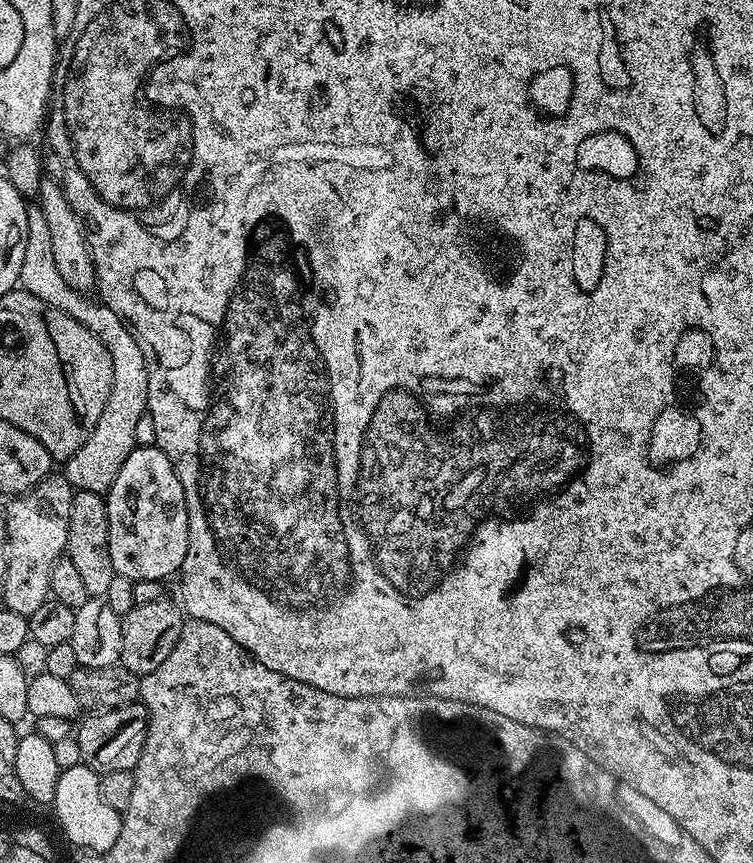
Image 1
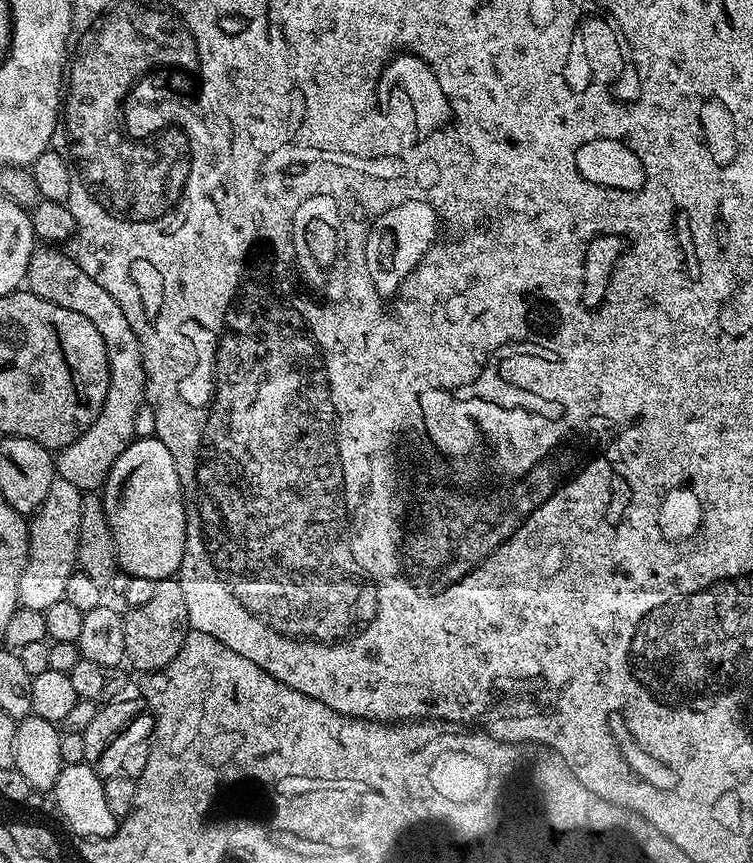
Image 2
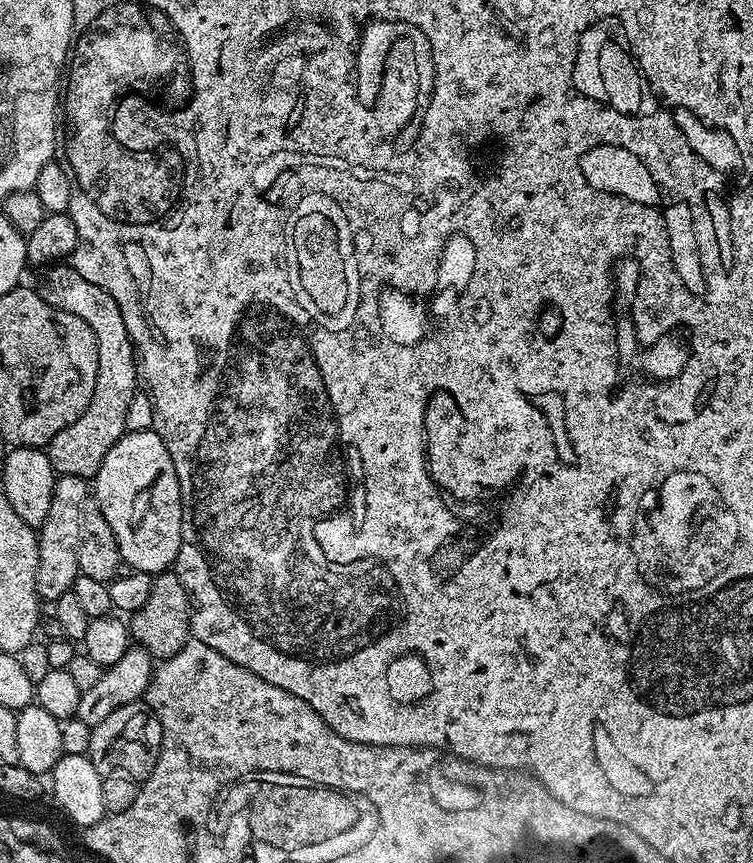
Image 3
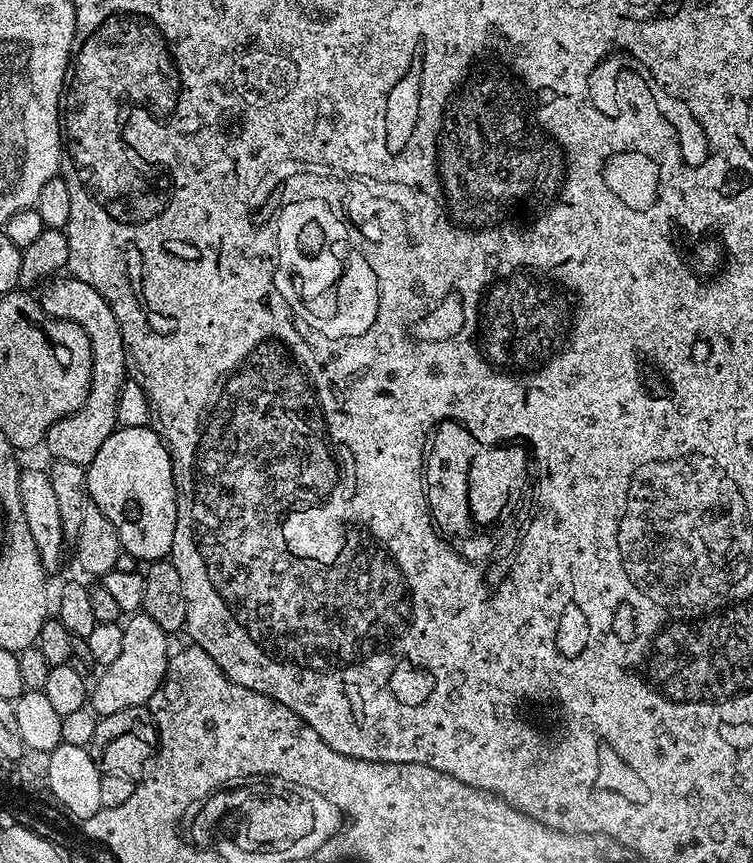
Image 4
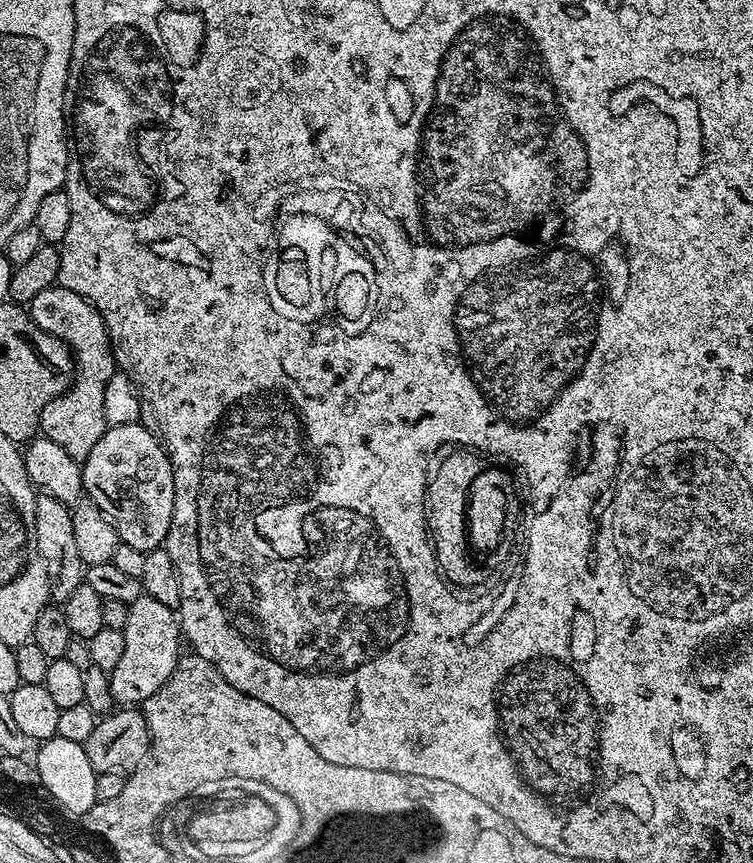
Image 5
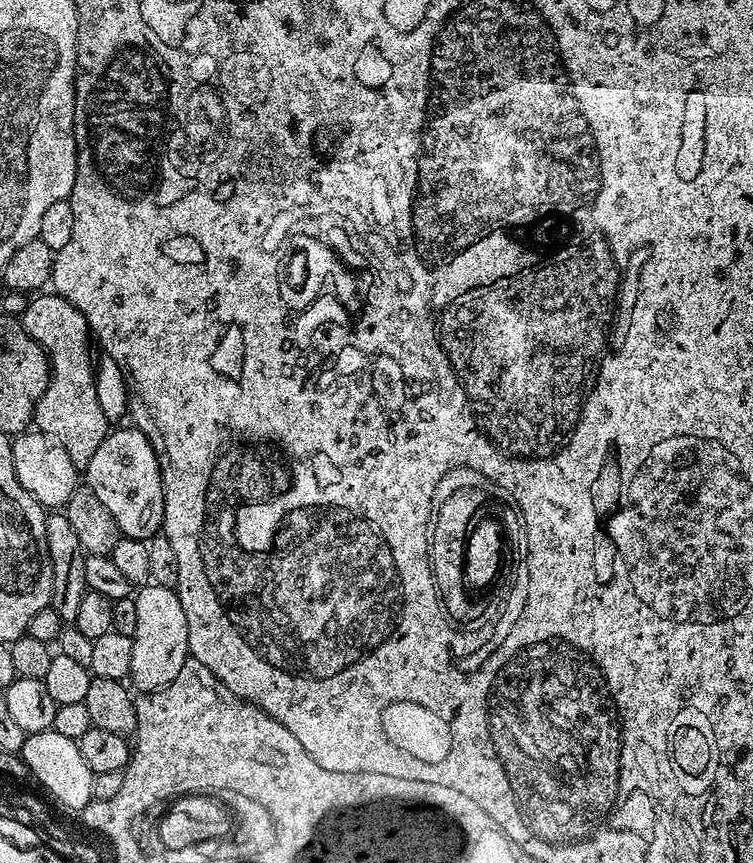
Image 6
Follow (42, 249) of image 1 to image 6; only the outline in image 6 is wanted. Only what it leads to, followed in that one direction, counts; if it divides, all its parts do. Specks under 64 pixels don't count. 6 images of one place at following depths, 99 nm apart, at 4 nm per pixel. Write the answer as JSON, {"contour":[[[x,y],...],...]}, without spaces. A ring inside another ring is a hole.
{"contour":[[[48,290],[43,294],[33,295],[25,312],[18,319],[26,334],[30,334],[30,338],[34,338],[38,346],[42,346],[48,356],[50,369],[46,390],[36,403],[35,431],[46,434],[54,438],[54,442],[61,444],[66,449],[70,462],[74,462],[78,470],[87,469],[90,458],[94,458],[98,446],[102,446],[108,436],[110,422],[106,414],[102,414],[102,405],[98,402],[94,355],[92,356],[93,341],[90,339],[86,318],[74,305],[66,302],[66,298]]]}

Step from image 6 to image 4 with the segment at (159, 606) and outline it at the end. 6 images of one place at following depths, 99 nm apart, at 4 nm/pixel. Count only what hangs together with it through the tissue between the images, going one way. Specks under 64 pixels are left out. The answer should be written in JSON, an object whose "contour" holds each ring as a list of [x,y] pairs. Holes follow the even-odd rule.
{"contour":[[[143,610],[129,615],[128,624],[123,625],[122,650],[118,653],[118,659],[110,662],[103,669],[104,672],[97,678],[96,684],[90,688],[90,707],[97,717],[118,714],[118,710],[130,710],[142,708],[158,690],[158,686],[164,681],[164,675],[168,669],[170,659],[170,647],[168,648],[169,633],[154,622]]]}

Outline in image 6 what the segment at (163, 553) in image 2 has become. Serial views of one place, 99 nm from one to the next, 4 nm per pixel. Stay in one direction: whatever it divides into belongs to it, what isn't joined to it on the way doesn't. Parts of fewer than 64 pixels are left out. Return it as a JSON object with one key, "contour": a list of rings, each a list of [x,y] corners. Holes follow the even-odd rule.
{"contour":[[[120,428],[117,432],[115,429],[109,431],[88,463],[86,486],[114,514],[121,537],[147,542],[164,527],[164,472],[157,445],[153,444],[146,433],[136,428]]]}

